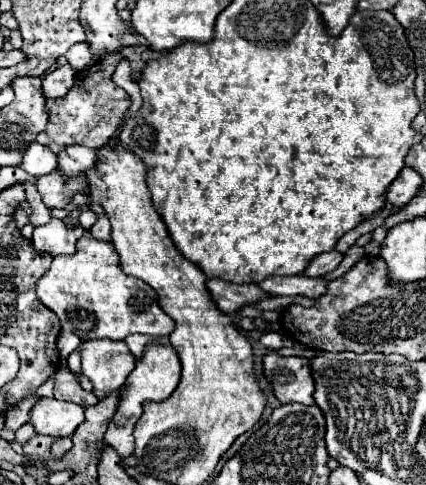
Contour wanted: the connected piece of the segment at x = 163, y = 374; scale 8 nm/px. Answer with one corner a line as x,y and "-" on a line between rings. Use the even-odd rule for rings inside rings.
146,344
142,358
136,360
134,370
130,372
126,384
120,388
120,400
118,400
116,414
114,414
114,418
110,420
108,430
104,432
106,444
114,446
116,452
118,452
122,458
124,458
124,456
130,456
132,450
134,450
132,430
134,430
134,424
136,424
138,418
140,418
142,404
144,404
146,400
152,400
152,402
162,402
162,400
166,400
166,398
174,392
174,388
178,386
178,380
180,380
180,362
178,362
178,356
174,354
172,346

